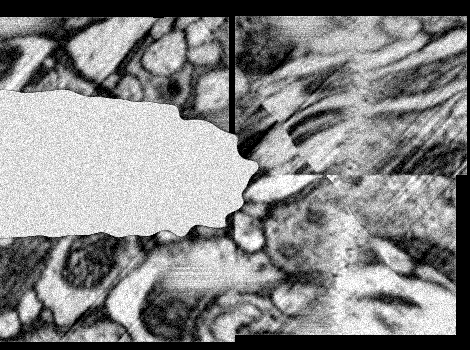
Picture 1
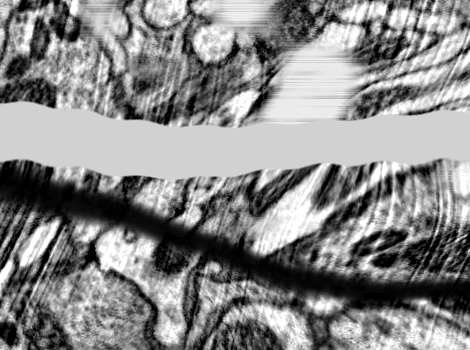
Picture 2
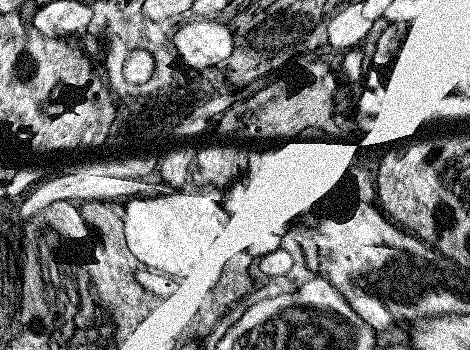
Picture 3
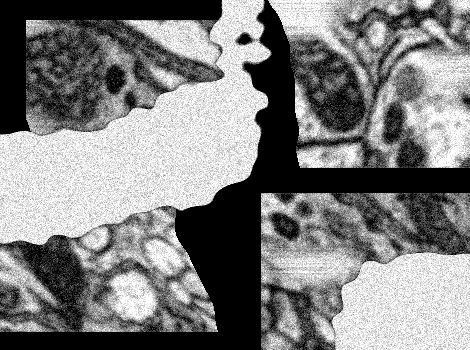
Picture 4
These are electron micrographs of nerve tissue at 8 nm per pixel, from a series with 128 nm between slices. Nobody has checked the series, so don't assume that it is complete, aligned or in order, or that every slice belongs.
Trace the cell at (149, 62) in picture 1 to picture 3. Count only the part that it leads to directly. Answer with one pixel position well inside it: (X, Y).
(177, 0)

